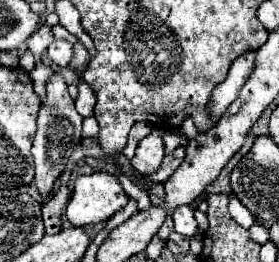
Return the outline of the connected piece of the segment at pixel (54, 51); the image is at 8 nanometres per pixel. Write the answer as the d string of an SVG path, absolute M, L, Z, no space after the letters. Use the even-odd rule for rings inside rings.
M54 40L48 50L46 50L46 56L48 60L54 64L54 66L68 66L72 56L74 56L74 48L70 42L66 40Z

